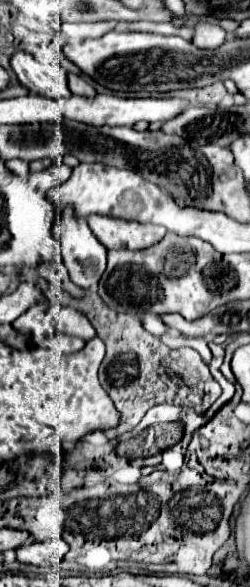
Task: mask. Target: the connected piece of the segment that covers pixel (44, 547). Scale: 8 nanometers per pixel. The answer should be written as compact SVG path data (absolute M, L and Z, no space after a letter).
M56 538L46 542L22 544L20 548L16 548L16 558L18 562L24 562L24 564L56 568L66 556L66 552L68 552L68 544L62 538Z

